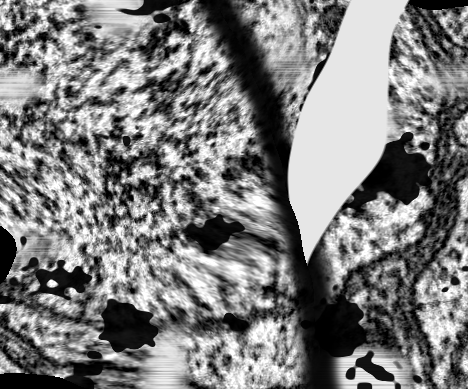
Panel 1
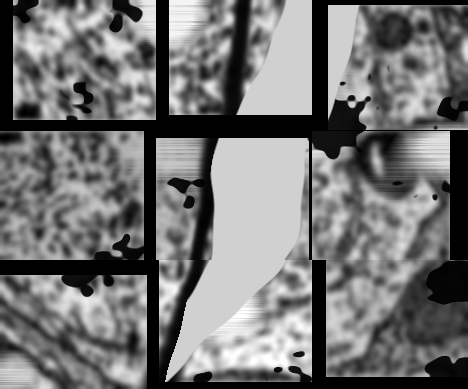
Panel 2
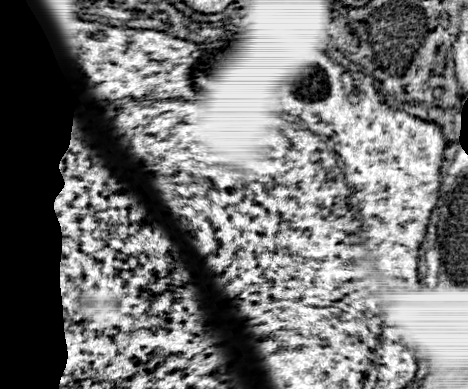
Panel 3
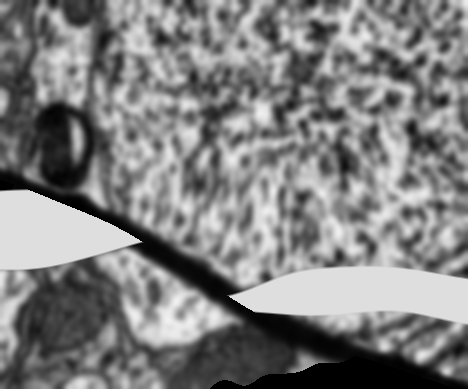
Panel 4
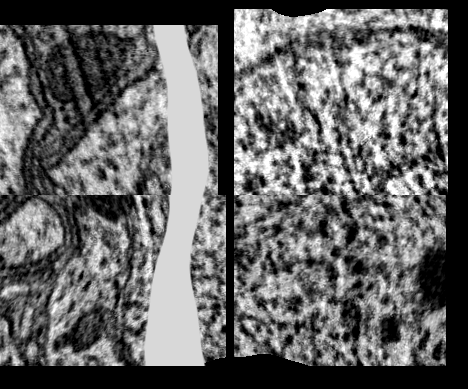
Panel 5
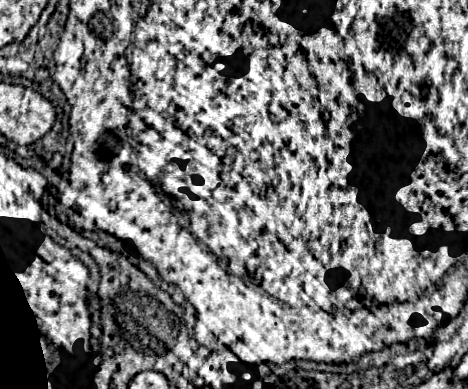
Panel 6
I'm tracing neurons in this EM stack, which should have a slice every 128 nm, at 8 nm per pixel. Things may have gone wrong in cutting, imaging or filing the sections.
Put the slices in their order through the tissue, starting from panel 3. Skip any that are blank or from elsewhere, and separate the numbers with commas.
3, 4, 2, 5, 6, 1

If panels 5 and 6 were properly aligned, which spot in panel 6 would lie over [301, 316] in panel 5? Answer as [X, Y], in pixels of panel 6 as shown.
[274, 2]

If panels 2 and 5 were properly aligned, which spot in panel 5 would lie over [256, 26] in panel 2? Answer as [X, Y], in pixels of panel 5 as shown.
[214, 282]

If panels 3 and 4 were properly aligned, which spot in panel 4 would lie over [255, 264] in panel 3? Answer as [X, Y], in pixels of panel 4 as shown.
[237, 185]

